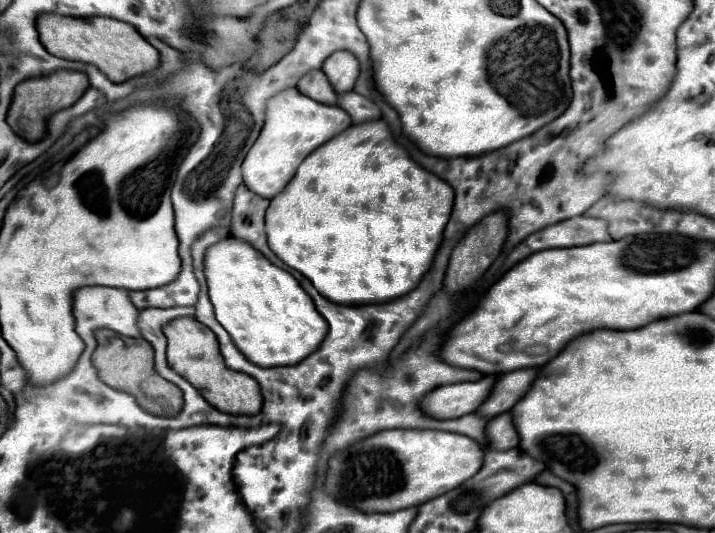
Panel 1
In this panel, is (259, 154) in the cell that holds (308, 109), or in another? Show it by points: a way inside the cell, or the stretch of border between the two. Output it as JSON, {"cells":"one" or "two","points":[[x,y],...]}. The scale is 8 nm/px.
{"cells":"one","points":[[296,105]]}

